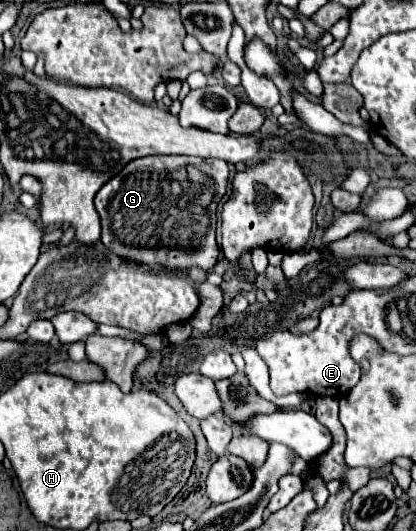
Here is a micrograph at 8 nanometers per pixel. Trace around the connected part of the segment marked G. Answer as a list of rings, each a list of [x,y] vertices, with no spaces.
[[[143,156],[125,164],[95,196],[95,208],[101,216],[101,242],[105,248],[123,260],[143,262],[149,266],[165,266],[171,270],[201,268],[211,272],[219,258],[215,242],[217,204],[221,202],[229,180],[229,166],[225,160],[207,160],[197,156]]]

